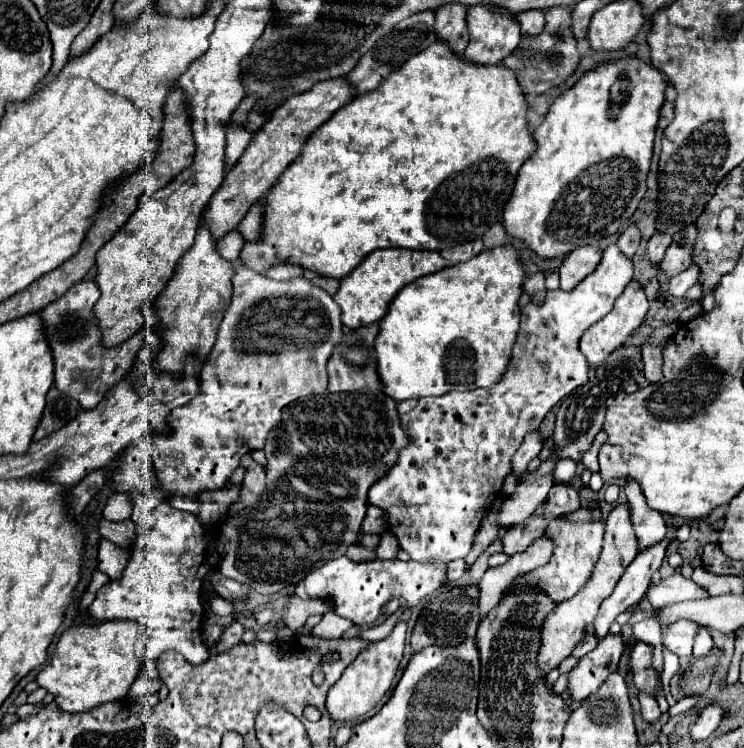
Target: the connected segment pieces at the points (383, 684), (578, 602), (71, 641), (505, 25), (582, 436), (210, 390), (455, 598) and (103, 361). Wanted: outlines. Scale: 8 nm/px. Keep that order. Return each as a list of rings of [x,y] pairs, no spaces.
[[[398,622],[390,636],[386,636],[384,640],[378,640],[374,644],[368,644],[352,660],[352,664],[344,670],[340,680],[328,692],[326,708],[328,708],[332,720],[356,722],[356,720],[364,718],[376,706],[376,702],[380,702],[380,698],[390,688],[390,684],[394,680],[394,674],[398,672],[398,666],[400,666],[400,660],[402,660],[402,652],[404,652],[404,638],[406,638],[406,624]]]
[[[626,504],[616,506],[606,520],[604,544],[602,544],[600,558],[592,570],[592,576],[588,578],[584,588],[580,588],[570,600],[556,604],[556,608],[552,612],[548,612],[548,616],[542,622],[540,650],[536,656],[538,670],[542,676],[548,676],[550,670],[554,670],[564,658],[568,658],[572,648],[584,638],[584,626],[596,618],[596,612],[598,612],[602,600],[606,600],[612,594],[612,588],[618,584],[620,576],[624,574],[624,568],[628,568],[628,564],[636,558],[636,554],[638,554],[638,544],[636,544],[636,534],[632,532],[628,506]]]
[[[108,620],[88,626],[70,626],[58,640],[50,664],[40,670],[38,684],[54,694],[54,702],[64,712],[88,712],[100,704],[126,698],[140,672],[134,654],[138,624],[130,620]]]
[[[472,6],[466,14],[470,42],[464,58],[470,64],[500,64],[520,44],[520,26],[510,12]]]
[[[620,346],[596,370],[596,380],[590,386],[590,390],[584,394],[582,406],[566,408],[566,398],[560,402],[560,408],[556,412],[556,428],[554,428],[554,434],[552,434],[552,440],[554,440],[554,448],[556,448],[558,458],[570,458],[570,460],[574,460],[578,464],[582,460],[582,454],[592,446],[596,434],[602,430],[606,406],[612,404],[612,400],[616,398],[616,392],[622,392],[630,384],[644,384],[646,382],[646,378],[636,370],[636,360],[638,358],[640,358],[640,348]]]
[[[236,264],[232,276],[232,302],[220,322],[216,344],[200,370],[200,392],[188,404],[168,414],[168,434],[152,434],[154,468],[164,492],[170,496],[192,496],[204,490],[224,488],[232,472],[240,466],[240,458],[264,448],[268,432],[280,422],[280,412],[288,402],[326,392],[326,364],[340,338],[342,322],[338,304],[308,278],[276,282],[244,264]]]
[[[476,586],[466,588],[440,588],[424,604],[416,628],[410,638],[412,652],[420,652],[426,646],[458,646],[466,638],[472,638],[478,628],[478,594]]]
[[[82,280],[42,310],[46,336],[54,354],[54,386],[60,392],[78,400],[84,410],[96,408],[106,398],[106,392],[112,390],[128,374],[128,368],[132,368],[138,352],[142,350],[144,340],[138,332],[128,342],[116,348],[104,348],[100,344],[102,334],[98,330],[98,320],[92,314],[92,308],[98,298],[100,290],[96,282]]]

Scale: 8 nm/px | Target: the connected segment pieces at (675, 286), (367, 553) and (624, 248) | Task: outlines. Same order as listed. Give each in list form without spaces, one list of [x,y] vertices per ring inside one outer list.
[[[690,266],[690,268],[684,270],[684,272],[680,272],[680,276],[674,276],[674,278],[668,282],[664,294],[660,294],[658,300],[664,304],[664,302],[668,300],[668,296],[674,296],[674,298],[684,296],[684,292],[696,282],[696,276],[698,276],[698,270],[696,270],[694,266]]]
[[[359,544],[351,545],[346,552],[346,556],[355,562],[367,562],[368,560],[376,559],[374,550],[360,547]]]
[[[630,226],[626,232],[622,232],[616,240],[616,246],[620,248],[620,252],[626,256],[626,258],[634,258],[634,252],[640,244],[640,234],[638,234],[638,228],[636,226]]]

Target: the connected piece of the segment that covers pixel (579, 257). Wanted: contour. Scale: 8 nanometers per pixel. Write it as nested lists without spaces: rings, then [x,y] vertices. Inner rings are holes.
[[[582,246],[572,250],[566,258],[564,264],[560,264],[558,274],[560,274],[560,288],[562,290],[572,290],[578,282],[582,282],[588,274],[592,274],[602,260],[602,248],[600,246]]]

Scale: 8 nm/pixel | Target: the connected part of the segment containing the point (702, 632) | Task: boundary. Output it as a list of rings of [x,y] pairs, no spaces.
[[[700,626],[696,632],[696,640],[694,640],[694,656],[704,658],[712,648],[714,648],[714,640],[710,638],[710,632]]]

